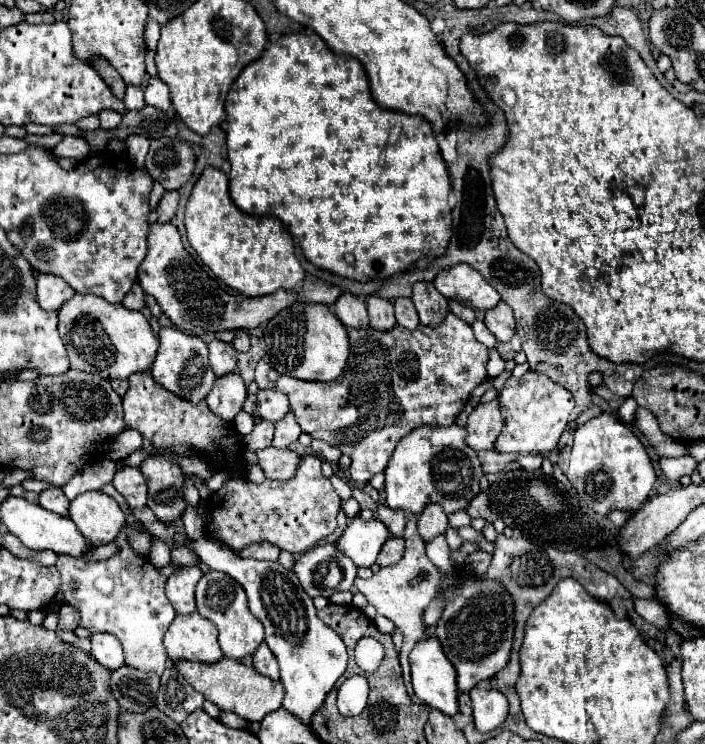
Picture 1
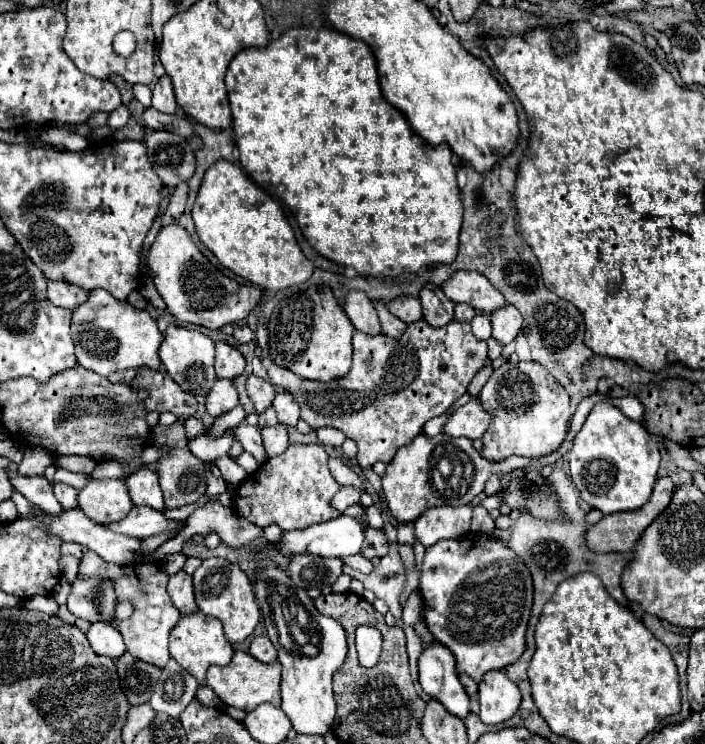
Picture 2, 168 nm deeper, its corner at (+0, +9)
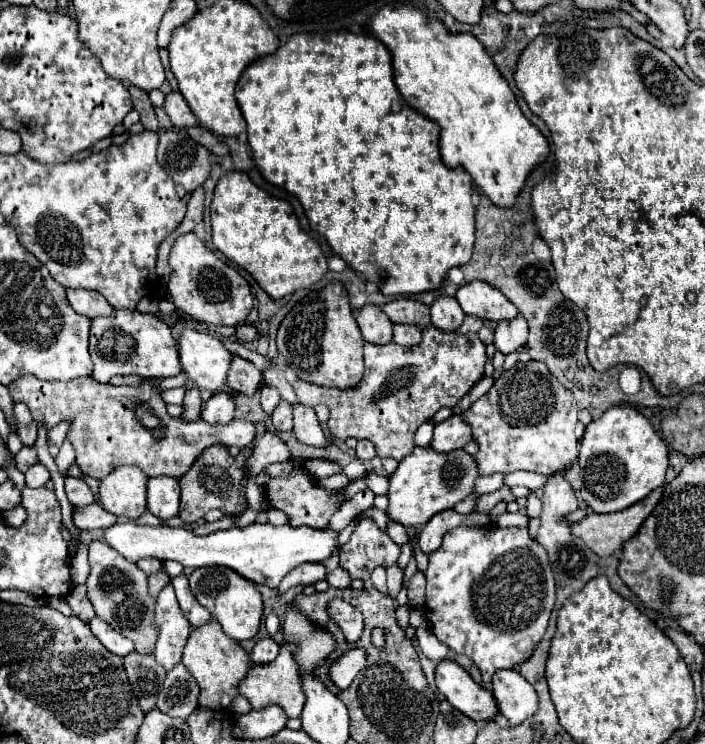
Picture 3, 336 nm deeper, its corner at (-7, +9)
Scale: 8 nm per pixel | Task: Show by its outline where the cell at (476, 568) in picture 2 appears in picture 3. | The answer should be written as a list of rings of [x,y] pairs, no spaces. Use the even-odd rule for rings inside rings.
[[[459,525],[451,529],[451,533],[443,537],[443,545],[429,555],[425,577],[425,619],[441,643],[445,643],[453,653],[467,655],[477,663],[485,685],[491,683],[495,671],[515,669],[533,655],[555,605],[555,579],[547,551],[529,535],[527,529]]]

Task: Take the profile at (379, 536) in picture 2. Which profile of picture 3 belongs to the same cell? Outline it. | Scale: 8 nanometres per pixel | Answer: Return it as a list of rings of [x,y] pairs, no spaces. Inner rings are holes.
[[[369,517],[361,519],[353,529],[349,543],[339,551],[339,567],[349,573],[351,579],[367,581],[375,567],[391,567],[397,563],[401,547],[377,527]]]

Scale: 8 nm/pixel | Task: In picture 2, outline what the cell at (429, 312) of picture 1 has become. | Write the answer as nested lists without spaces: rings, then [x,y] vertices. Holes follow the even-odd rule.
[[[426,283],[422,287],[420,303],[422,303],[422,317],[432,327],[442,327],[454,319],[454,303],[434,283]]]

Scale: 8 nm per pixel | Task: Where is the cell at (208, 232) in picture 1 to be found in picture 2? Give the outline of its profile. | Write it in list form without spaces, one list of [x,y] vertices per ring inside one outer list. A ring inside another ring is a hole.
[[[220,159],[204,173],[200,191],[198,191],[194,207],[192,207],[192,219],[194,219],[200,241],[216,255],[218,263],[260,289],[280,291],[290,285],[304,283],[314,271],[314,265],[300,251],[294,231],[288,225],[278,201],[272,199],[266,191],[262,191],[256,183],[252,183],[248,179],[248,175],[244,175],[244,171],[236,163]]]

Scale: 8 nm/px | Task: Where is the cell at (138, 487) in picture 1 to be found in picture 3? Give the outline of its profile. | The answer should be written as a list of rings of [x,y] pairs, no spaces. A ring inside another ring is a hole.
[[[151,477],[147,485],[147,509],[167,521],[179,515],[181,487],[175,477]]]

